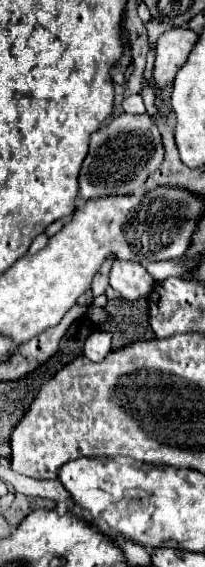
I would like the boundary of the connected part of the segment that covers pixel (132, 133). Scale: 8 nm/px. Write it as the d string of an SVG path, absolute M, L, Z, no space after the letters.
M144 115L114 117L106 129L98 129L90 139L90 151L80 169L80 197L100 199L110 195L132 195L142 191L144 181L162 163L164 149L156 123Z

